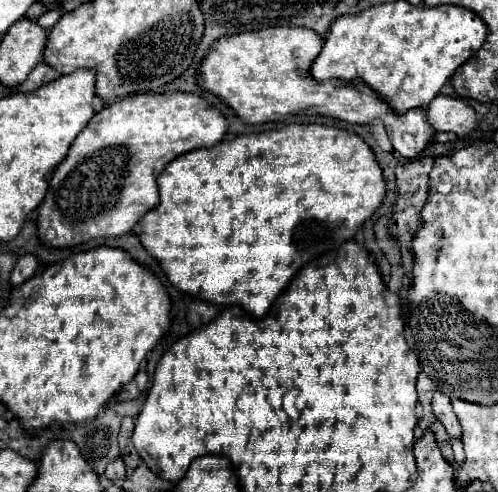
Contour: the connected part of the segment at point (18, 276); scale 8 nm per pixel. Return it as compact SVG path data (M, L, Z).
M34 254L20 256L20 260L16 262L16 266L14 266L12 274L10 274L12 286L20 286L24 280L28 280L36 272L38 266L40 266L40 262L38 262L38 258Z

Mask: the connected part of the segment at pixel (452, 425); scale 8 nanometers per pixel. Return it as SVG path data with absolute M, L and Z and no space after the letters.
M436 392L434 398L432 398L432 412L434 416L444 424L446 432L452 436L452 438L460 438L460 424L458 424L458 418L450 406L450 398Z

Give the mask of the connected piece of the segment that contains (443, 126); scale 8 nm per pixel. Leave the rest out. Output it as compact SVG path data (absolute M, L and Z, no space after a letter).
M438 94L426 112L428 122L436 132L454 132L458 136L468 136L476 128L474 108L462 104L460 98Z

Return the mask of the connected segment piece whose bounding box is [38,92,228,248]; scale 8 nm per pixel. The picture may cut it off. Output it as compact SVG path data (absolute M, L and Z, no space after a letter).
M194 92L136 94L108 104L76 136L68 158L56 168L50 180L48 194L38 206L40 242L46 246L64 248L88 242L90 238L112 238L132 232L134 224L160 204L156 182L166 164L184 152L216 146L226 136L226 132L228 122L224 114Z

